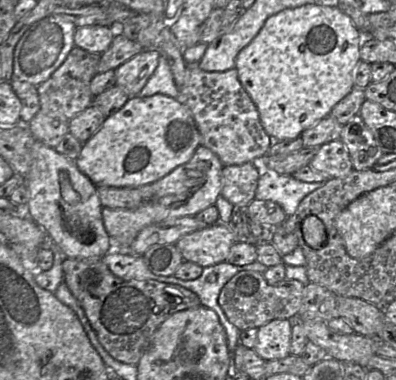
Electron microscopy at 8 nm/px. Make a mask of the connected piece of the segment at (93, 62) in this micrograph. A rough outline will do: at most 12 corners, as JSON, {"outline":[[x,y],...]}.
{"outline":[[74,46],[37,86],[40,111],[69,121],[93,103],[101,54]]}

